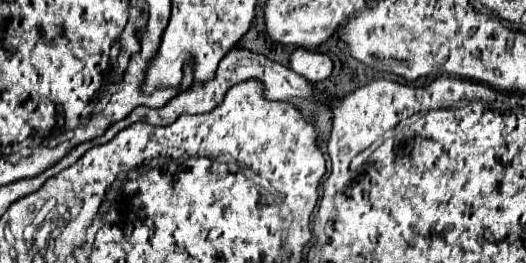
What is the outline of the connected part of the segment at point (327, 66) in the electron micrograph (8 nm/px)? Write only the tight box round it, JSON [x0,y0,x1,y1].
[289,49,333,83]

